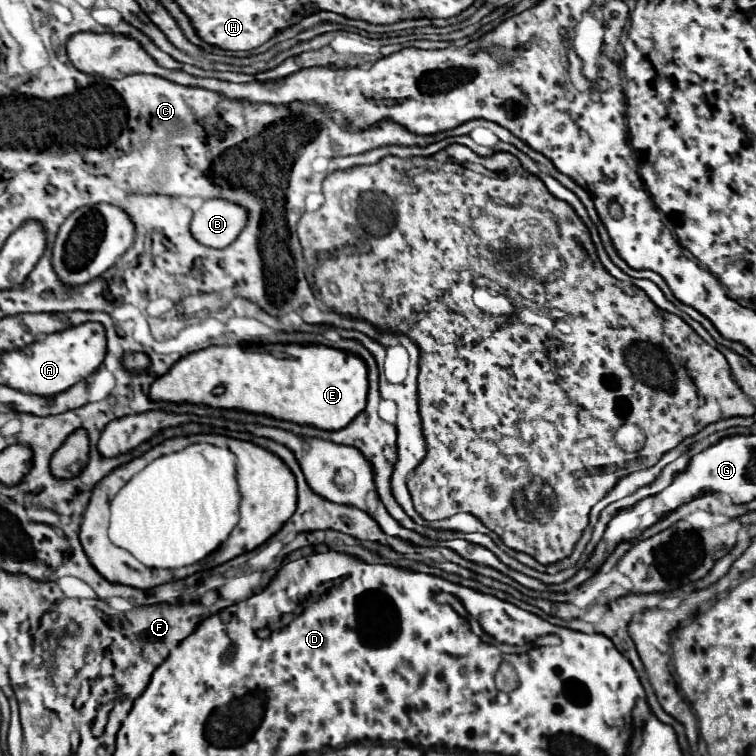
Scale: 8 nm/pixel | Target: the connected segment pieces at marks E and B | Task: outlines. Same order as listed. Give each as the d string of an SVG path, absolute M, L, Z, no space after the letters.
M267 344L256 350L252 348L244 349L242 345L212 345L206 349L200 349L196 353L190 353L186 357L182 357L166 375L158 377L152 387L150 387L150 399L154 401L170 401L170 403L194 403L194 405L206 405L206 407L216 407L216 409L236 409L236 411L248 411L248 413L258 413L258 415L266 415L266 417L274 417L280 421L292 421L298 425L310 425L316 429L324 429L324 431L338 431L346 425L352 423L352 419L364 411L366 407L366 393L368 393L368 369L364 365L362 359L358 359L356 355L348 355L344 351L338 349L330 349L330 347L320 347L320 345L298 345L298 344Z
M208 199L194 211L190 233L198 243L214 249L228 247L246 225L246 211L224 199Z

